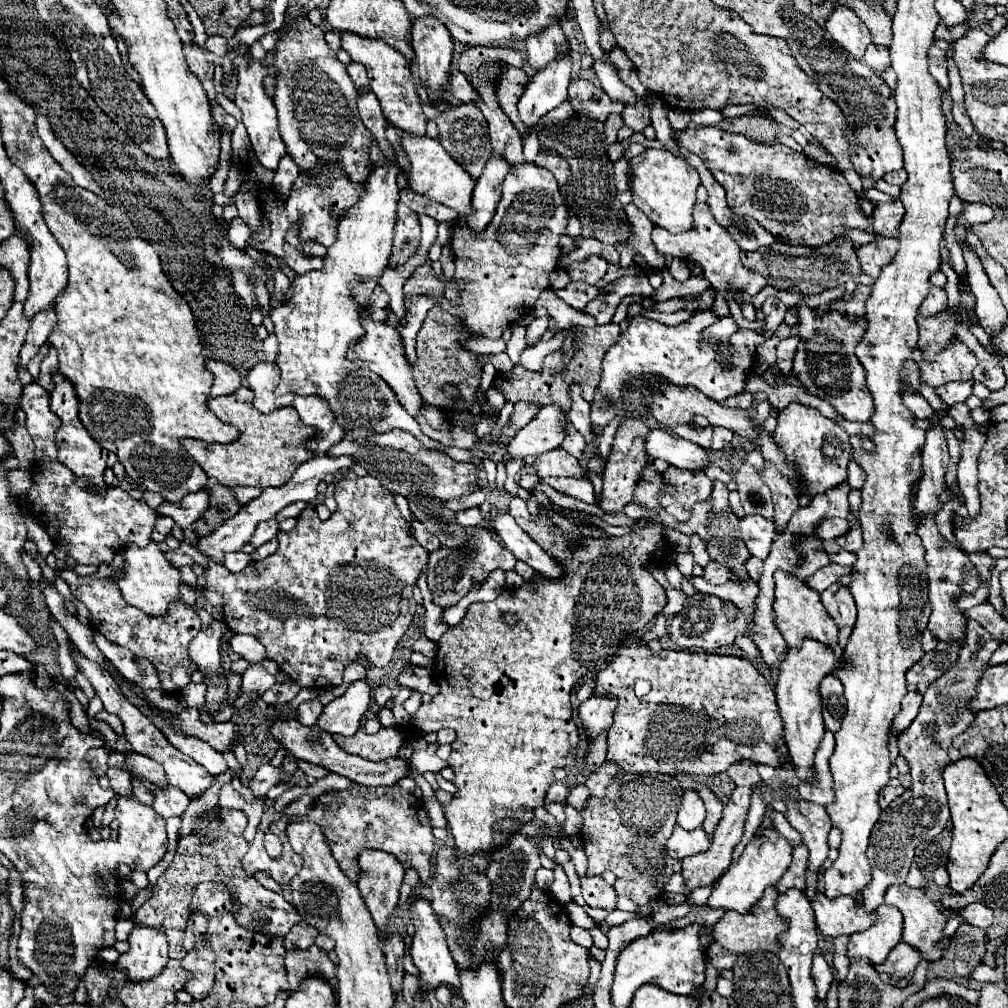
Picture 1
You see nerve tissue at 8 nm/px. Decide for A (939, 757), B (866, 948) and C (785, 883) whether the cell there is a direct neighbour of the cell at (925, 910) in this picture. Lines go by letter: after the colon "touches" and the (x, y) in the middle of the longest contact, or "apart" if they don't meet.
A: touches (887, 888)
B: touches (898, 913)
C: apart

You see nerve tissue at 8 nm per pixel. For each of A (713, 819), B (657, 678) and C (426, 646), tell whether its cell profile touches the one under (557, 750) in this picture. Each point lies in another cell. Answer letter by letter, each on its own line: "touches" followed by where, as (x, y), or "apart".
A: apart
B: touches (614, 656)
C: touches (436, 650)

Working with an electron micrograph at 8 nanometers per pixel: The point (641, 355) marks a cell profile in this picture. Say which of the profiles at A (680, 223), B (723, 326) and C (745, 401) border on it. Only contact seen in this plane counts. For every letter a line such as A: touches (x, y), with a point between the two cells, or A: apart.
A: apart
B: touches (716, 336)
C: touches (731, 395)

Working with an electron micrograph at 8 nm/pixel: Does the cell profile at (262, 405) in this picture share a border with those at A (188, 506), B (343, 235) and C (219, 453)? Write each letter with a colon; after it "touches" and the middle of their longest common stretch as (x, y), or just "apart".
A: apart
B: touches (278, 384)
C: touches (259, 410)

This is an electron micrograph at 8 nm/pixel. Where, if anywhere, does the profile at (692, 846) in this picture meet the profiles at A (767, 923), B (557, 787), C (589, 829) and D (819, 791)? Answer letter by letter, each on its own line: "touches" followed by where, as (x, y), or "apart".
A: apart
B: apart
C: touches (665, 846)
D: apart

